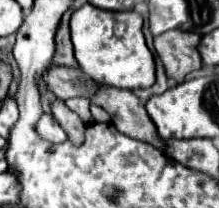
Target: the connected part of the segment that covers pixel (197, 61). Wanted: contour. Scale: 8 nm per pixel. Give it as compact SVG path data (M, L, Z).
M167 31L155 37L155 51L161 57L167 77L175 79L177 83L185 81L193 71L201 69L201 57L197 51L201 37L197 33L187 31Z

